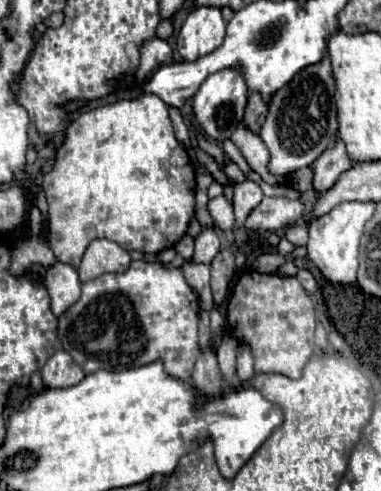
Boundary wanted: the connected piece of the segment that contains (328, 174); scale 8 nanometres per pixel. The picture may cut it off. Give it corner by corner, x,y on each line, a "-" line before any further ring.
340,138
334,140
334,144
330,148
326,148
318,160
314,162
314,188
316,192
326,192
328,188
332,188
336,184
336,180
340,178
342,172
350,170
354,166
352,158
346,154
344,142

